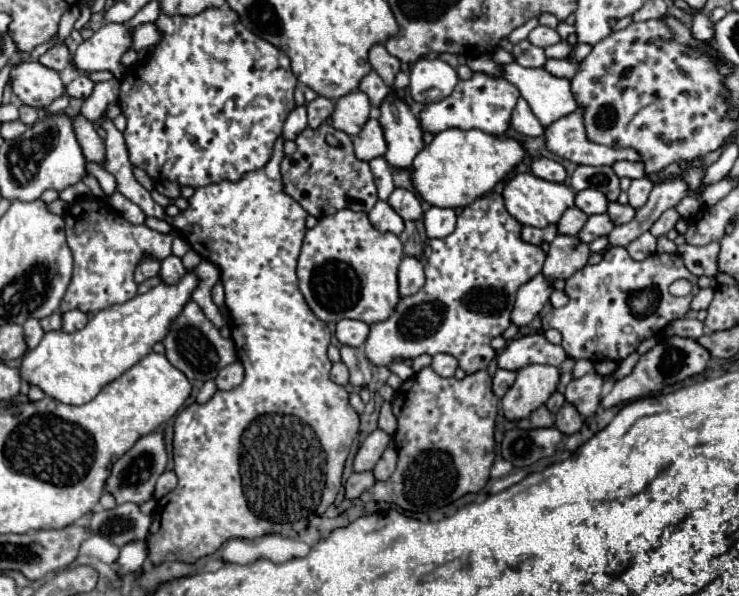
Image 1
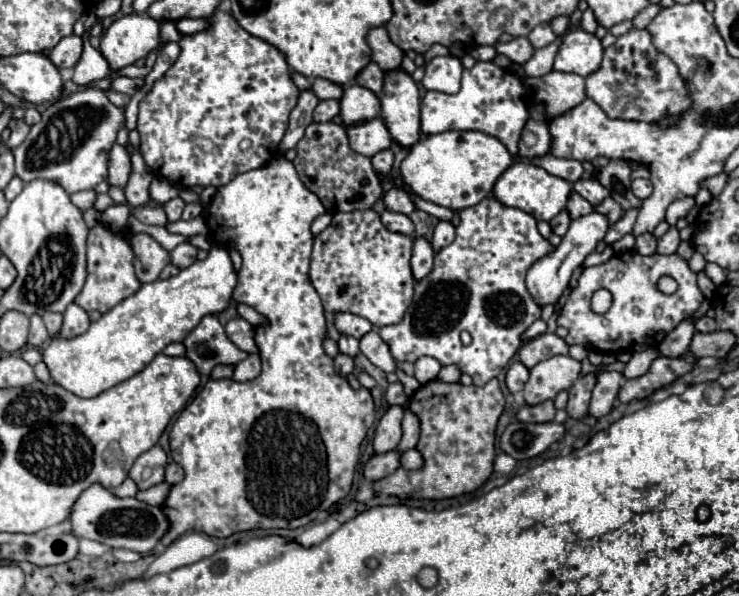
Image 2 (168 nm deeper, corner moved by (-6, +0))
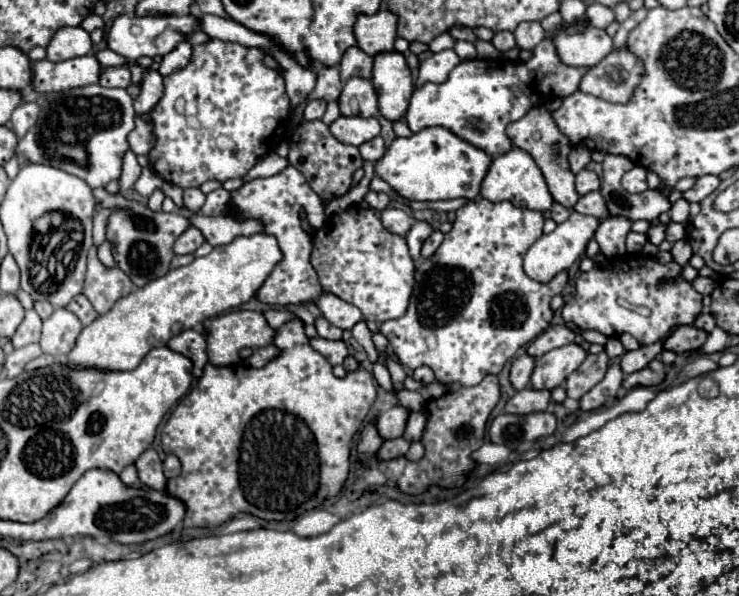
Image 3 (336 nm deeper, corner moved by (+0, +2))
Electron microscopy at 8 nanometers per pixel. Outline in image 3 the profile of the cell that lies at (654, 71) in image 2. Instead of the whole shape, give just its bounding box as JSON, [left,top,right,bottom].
[579,47,641,103]

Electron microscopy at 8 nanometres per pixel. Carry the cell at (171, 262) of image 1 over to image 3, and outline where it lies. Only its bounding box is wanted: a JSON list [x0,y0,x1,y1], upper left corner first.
[175,227,205,255]

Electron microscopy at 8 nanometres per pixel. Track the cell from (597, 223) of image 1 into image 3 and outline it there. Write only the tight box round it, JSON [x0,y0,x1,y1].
[523,211,599,281]

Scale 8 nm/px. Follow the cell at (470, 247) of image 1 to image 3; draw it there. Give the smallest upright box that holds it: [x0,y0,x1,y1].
[381,197,568,385]

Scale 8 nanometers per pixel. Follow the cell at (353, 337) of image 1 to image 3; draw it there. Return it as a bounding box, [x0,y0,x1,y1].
[315,293,363,329]

